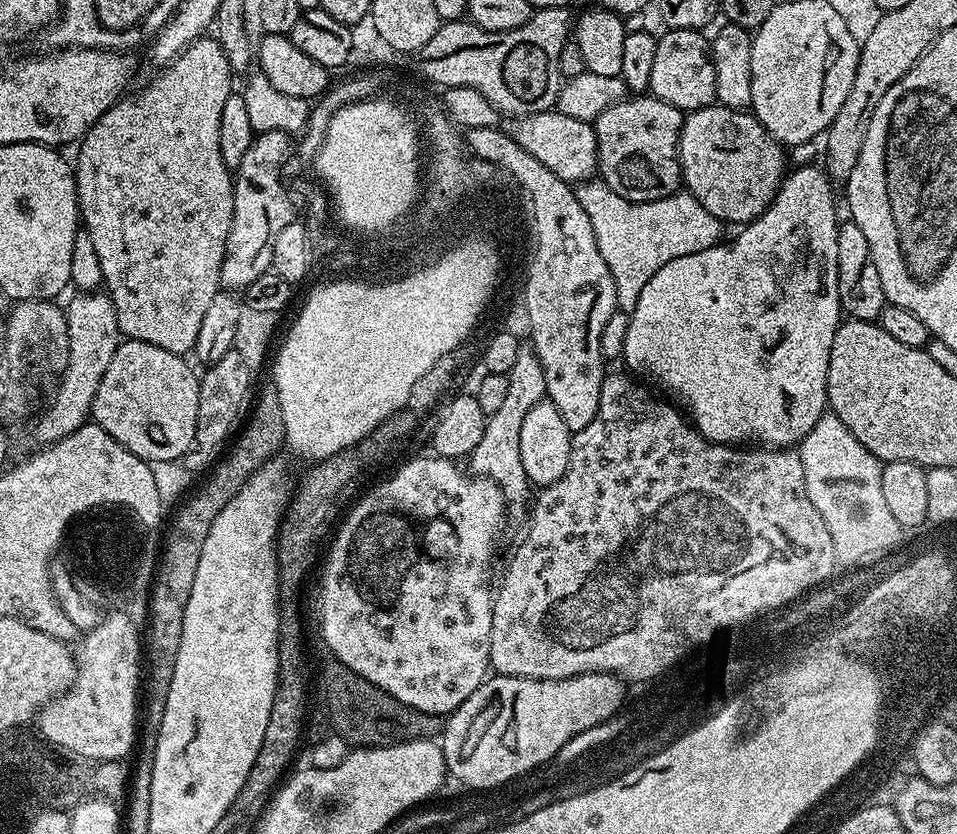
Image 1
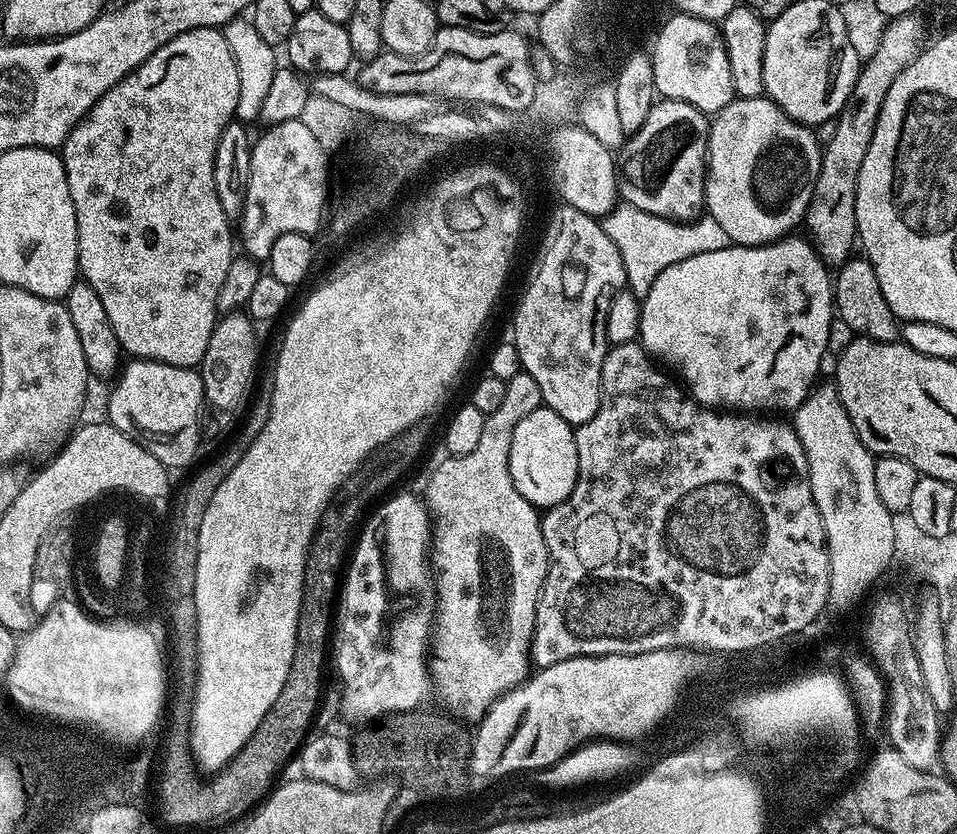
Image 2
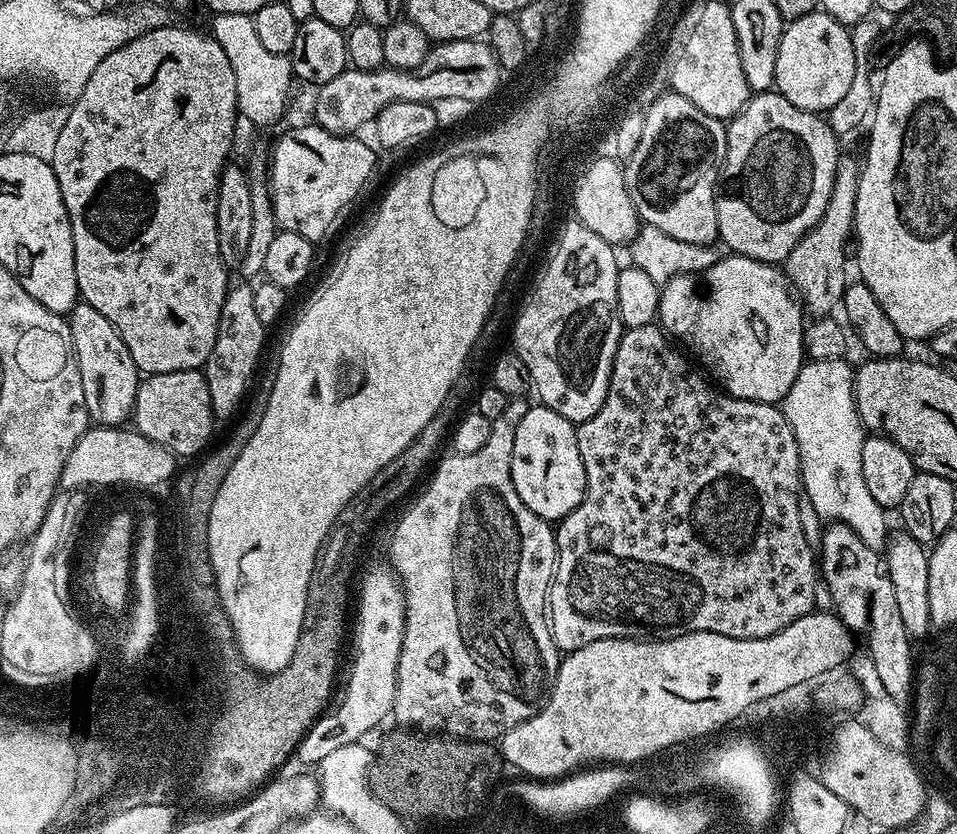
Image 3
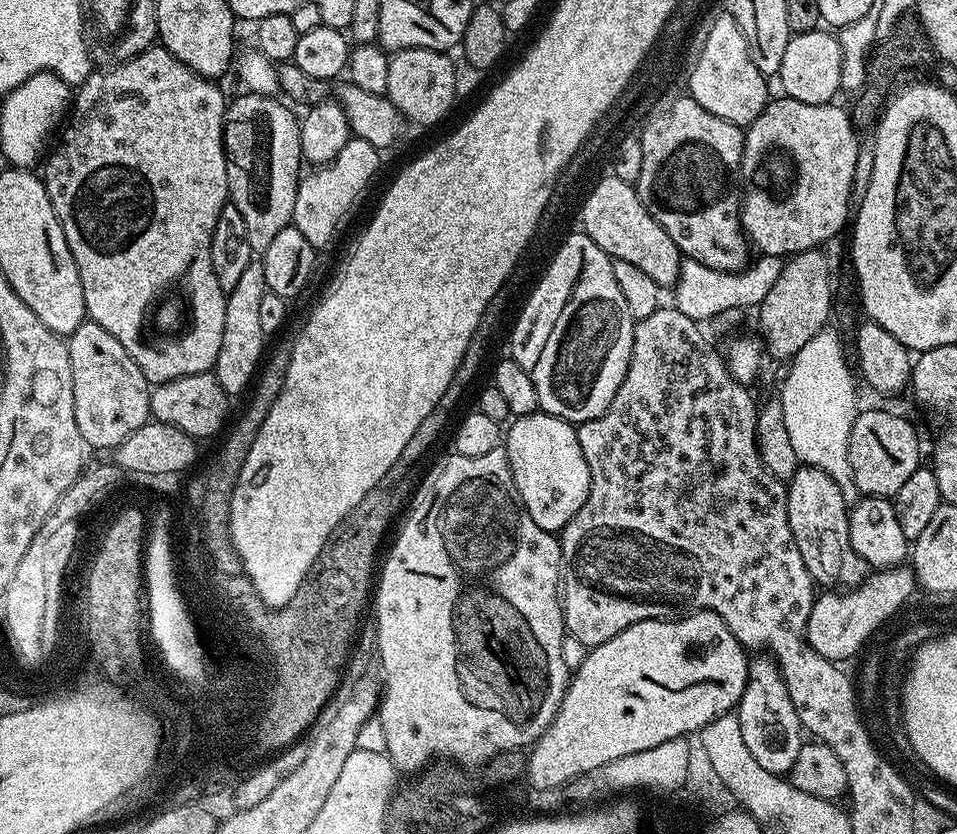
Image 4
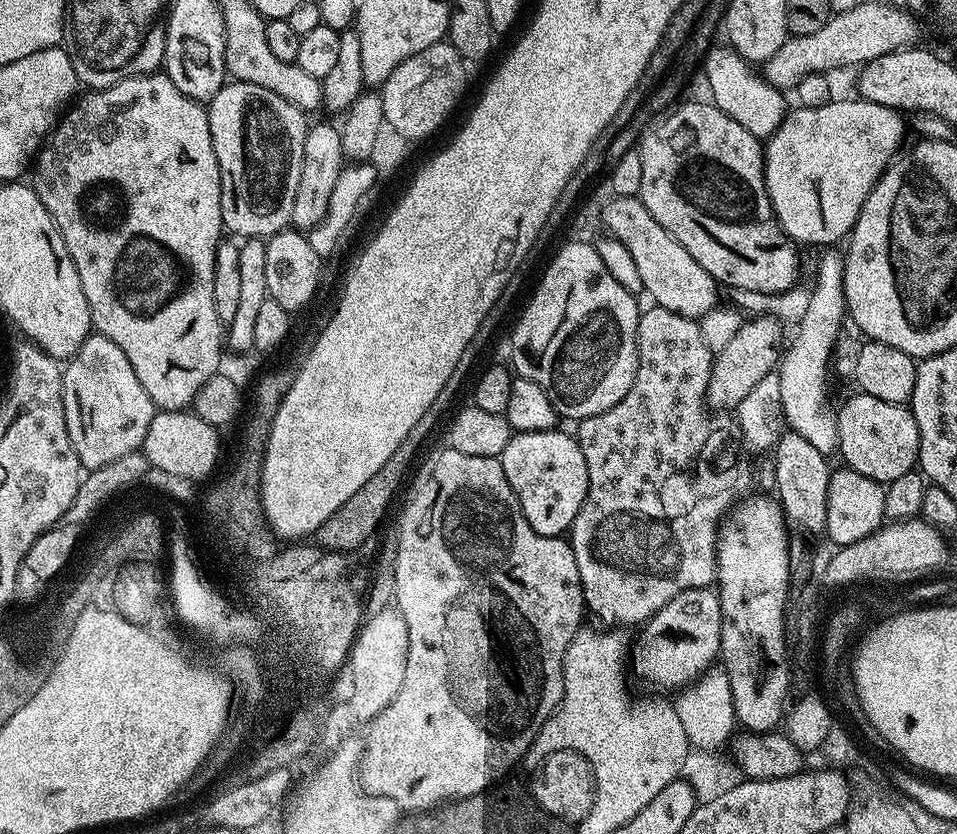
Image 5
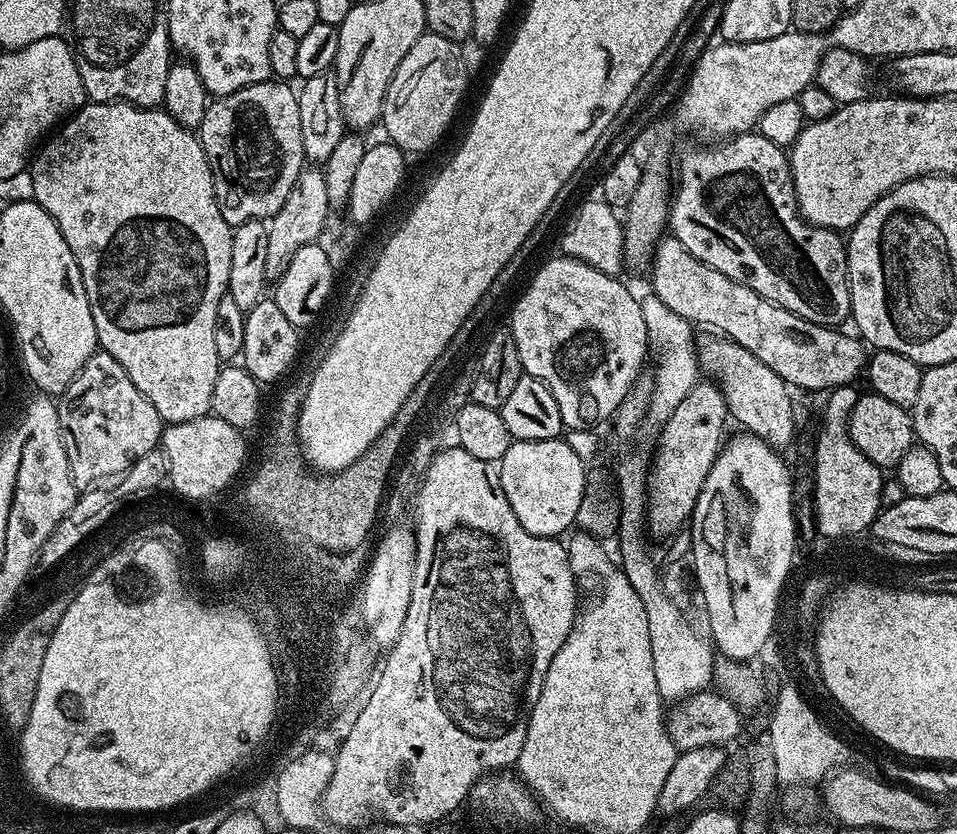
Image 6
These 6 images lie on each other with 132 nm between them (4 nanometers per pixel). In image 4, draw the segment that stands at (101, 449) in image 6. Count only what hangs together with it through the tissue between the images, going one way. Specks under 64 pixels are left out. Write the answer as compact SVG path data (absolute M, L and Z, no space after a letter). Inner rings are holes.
M85 319L78 330L67 337L66 343L70 354L70 378L74 378L74 418L78 422L78 430L89 449L115 450L123 440L130 438L130 434L134 434L134 430L149 423L152 397L148 380L142 370L138 370L138 362L134 362L134 358L126 354L126 346L122 346L122 342L118 342L118 338L110 334L110 330L102 330L102 326L90 319Z

